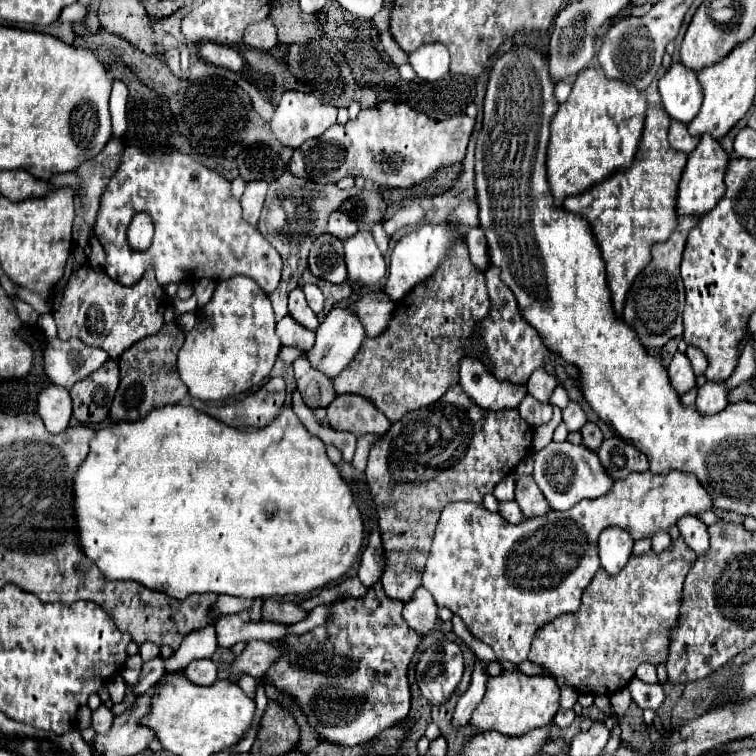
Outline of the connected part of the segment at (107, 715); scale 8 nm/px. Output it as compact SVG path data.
M99 706L97 710L93 710L93 714L91 714L91 726L93 726L95 732L105 734L111 728L111 724L113 724L113 714L111 714L109 708Z

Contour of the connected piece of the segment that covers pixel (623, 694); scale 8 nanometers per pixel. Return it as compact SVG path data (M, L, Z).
M627 687L617 690L610 696L611 705L614 708L614 711L617 714L617 717L620 717L629 707L632 701L631 694Z

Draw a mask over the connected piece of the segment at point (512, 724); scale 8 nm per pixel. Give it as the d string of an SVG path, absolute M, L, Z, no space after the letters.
M501 672L487 680L487 690L479 706L473 710L469 724L477 734L495 730L503 736L523 736L533 728L545 728L559 710L559 688L547 676L527 676L521 672Z

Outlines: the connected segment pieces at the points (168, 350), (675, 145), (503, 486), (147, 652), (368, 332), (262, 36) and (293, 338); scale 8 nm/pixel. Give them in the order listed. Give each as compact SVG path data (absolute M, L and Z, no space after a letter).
M177 322L163 324L163 330L153 334L151 338L143 338L143 342L135 342L131 350L119 358L121 368L121 384L111 406L113 422L123 420L139 420L151 408L159 408L165 404L179 404L187 396L187 386L183 386L179 372L177 372L177 352L185 342L185 332L179 328Z
M671 122L669 144L673 150L689 154L691 150L695 150L697 142L699 142L699 138L691 138L691 134L687 134L687 126L683 126L681 122Z
M503 478L497 486L495 486L495 490L493 490L493 494L497 494L499 492L499 500L513 500L513 482L507 482L509 478Z
M143 642L143 644L139 646L139 656L147 662L147 660L159 656L159 646L153 644L153 642Z
M375 290L361 296L357 302L353 302L349 310L361 320L365 336L373 338L387 328L387 318L391 318L393 306L395 304L383 292Z
M269 18L249 24L245 30L245 44L251 48L257 48L257 50L271 50L277 44L275 24Z
M285 316L277 322L277 334L281 338L283 346L291 346L291 348L299 348L303 352L311 350L311 346L315 344L315 332L303 328L299 322L295 322L291 316Z

